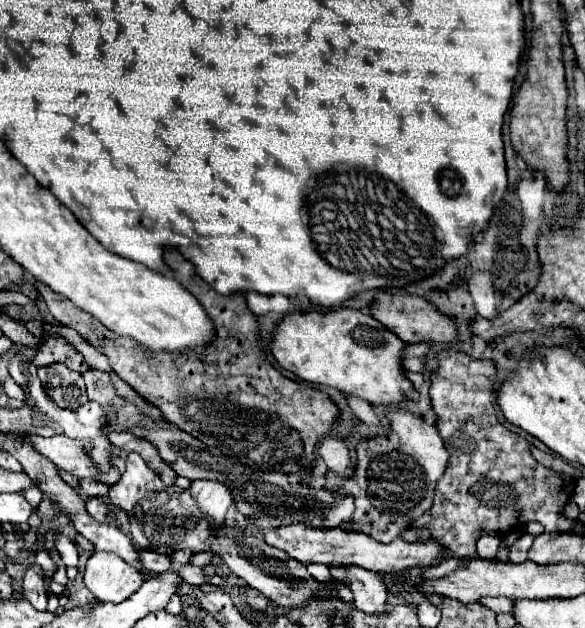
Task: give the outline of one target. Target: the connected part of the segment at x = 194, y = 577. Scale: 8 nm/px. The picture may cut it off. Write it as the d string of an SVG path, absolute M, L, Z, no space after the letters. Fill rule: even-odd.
M186 565L186 567L182 567L182 569L178 569L178 575L186 581L186 583L190 583L190 585L202 585L206 579L206 573L204 573L204 569L202 567L192 567L192 565Z

